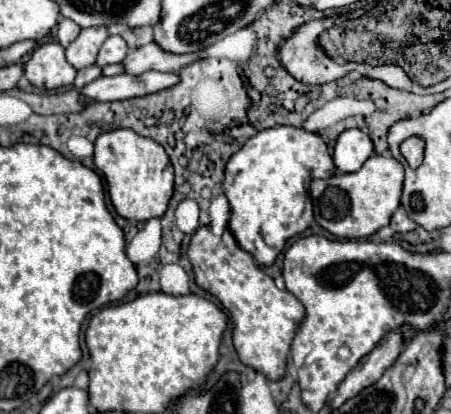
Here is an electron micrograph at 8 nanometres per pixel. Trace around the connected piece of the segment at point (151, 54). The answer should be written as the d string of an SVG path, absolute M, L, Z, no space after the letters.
M147 43L135 51L129 51L127 57L121 61L125 73L141 75L147 71L163 71L163 73L177 73L181 67L199 59L199 53L187 53L175 57L173 53L163 53L155 43Z

